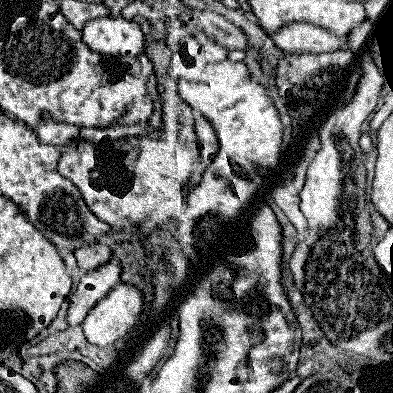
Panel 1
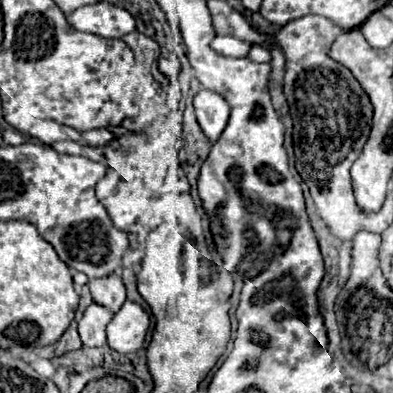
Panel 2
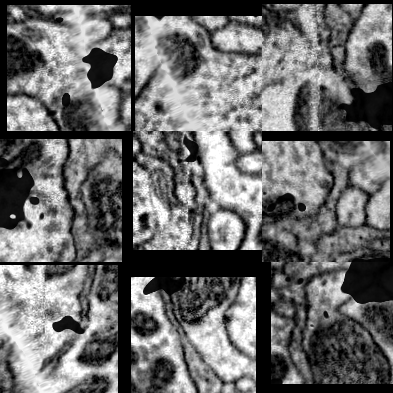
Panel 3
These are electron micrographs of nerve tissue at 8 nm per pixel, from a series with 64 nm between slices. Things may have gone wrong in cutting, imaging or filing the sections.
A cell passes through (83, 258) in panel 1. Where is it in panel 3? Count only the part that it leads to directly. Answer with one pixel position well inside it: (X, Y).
(366, 175)

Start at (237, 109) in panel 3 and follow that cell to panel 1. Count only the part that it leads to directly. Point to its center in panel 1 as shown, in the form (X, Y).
(47, 66)

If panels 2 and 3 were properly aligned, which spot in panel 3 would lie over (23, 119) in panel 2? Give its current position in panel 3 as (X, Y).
(154, 130)

